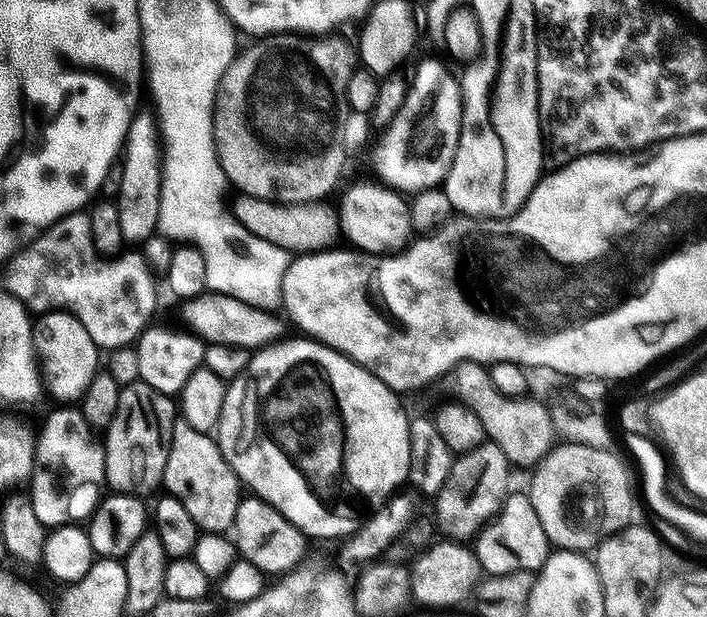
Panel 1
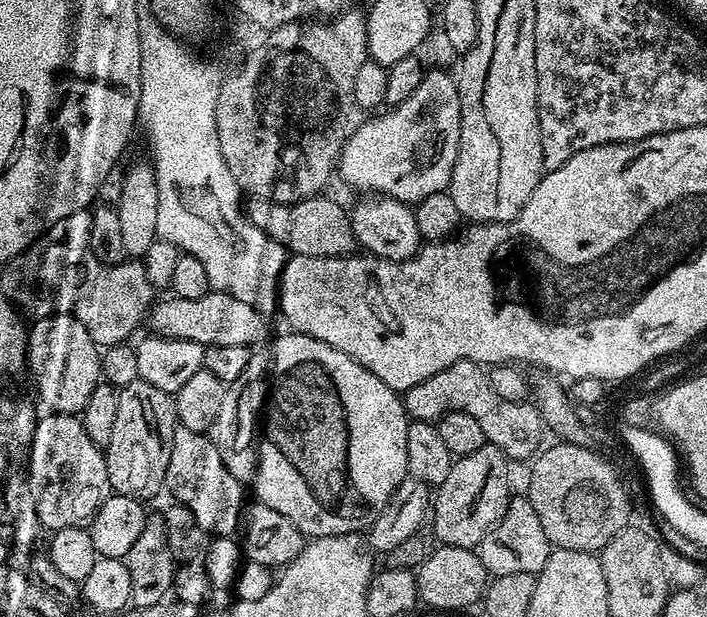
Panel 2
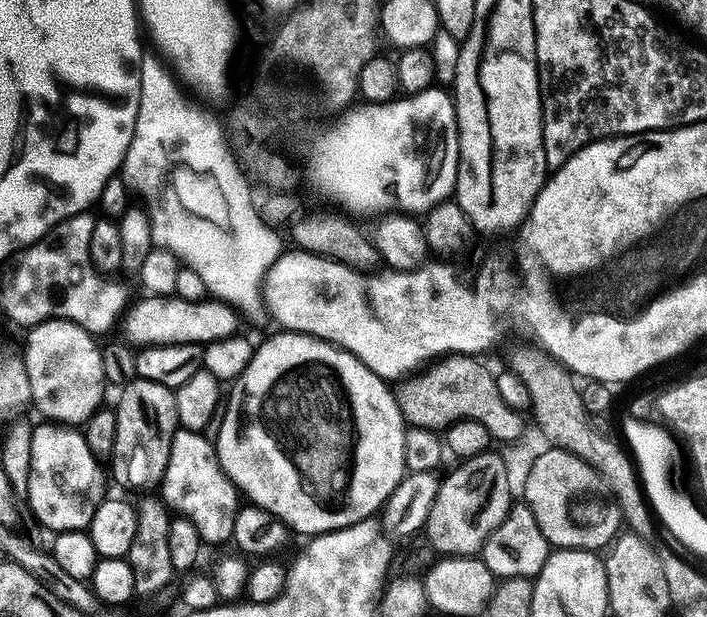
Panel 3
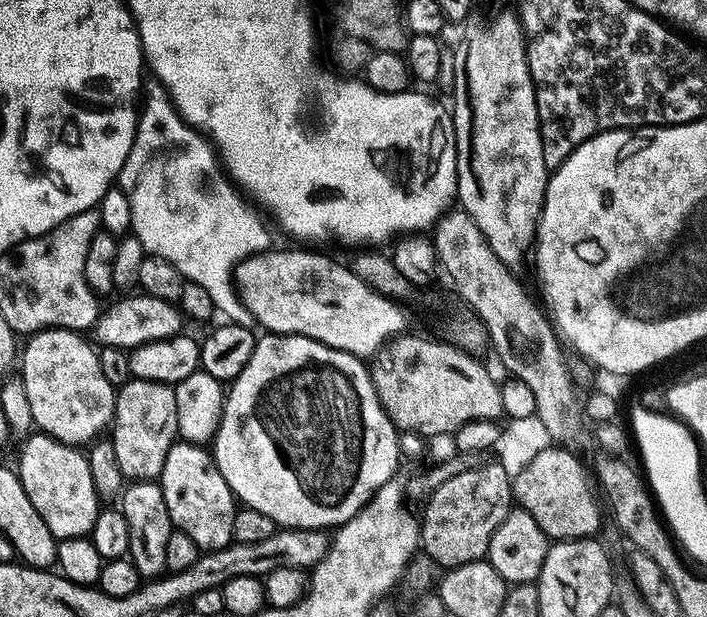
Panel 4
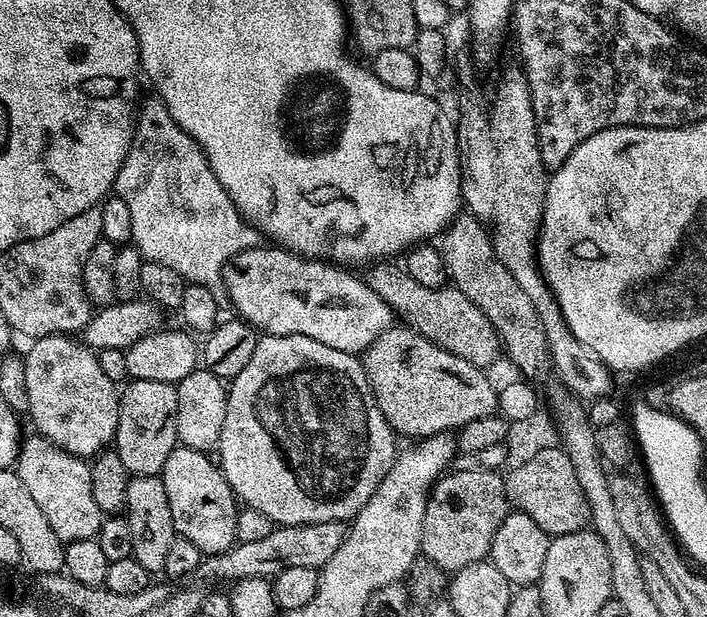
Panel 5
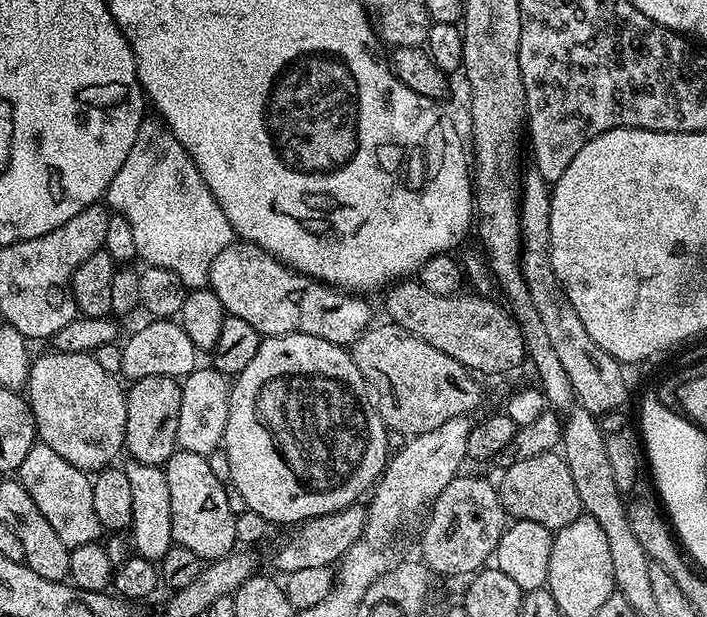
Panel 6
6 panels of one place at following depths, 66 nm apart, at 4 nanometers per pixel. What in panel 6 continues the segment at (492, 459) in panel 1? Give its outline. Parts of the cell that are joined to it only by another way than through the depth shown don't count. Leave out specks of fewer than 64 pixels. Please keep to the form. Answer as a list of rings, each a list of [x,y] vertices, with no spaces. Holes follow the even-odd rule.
[[[455,476],[438,494],[427,513],[424,537],[420,540],[420,552],[427,566],[437,577],[471,577],[489,563],[506,527],[506,513],[500,505],[497,485],[480,476]]]

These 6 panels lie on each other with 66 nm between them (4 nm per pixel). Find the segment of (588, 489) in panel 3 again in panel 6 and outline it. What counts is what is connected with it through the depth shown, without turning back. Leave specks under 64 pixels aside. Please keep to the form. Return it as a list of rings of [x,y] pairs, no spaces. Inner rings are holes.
[[[555,451],[540,453],[536,457],[522,457],[514,465],[503,469],[499,476],[500,505],[512,520],[538,522],[538,526],[559,530],[570,526],[570,522],[582,514],[570,466],[566,466],[563,455]]]

